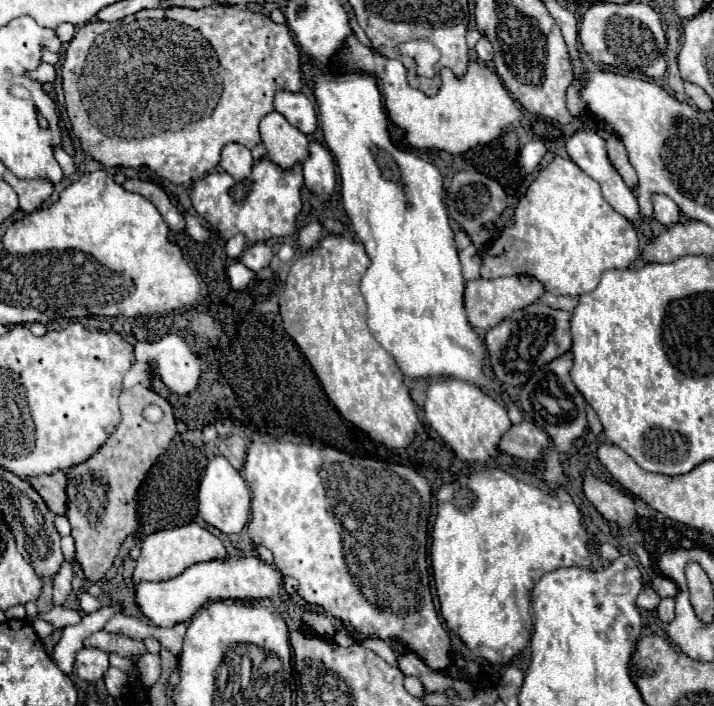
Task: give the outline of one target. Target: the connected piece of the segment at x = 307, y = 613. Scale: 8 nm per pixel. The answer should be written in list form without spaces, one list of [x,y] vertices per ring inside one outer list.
[[[304,610],[302,612],[302,622],[306,626],[310,626],[320,636],[332,638],[336,634],[336,620],[328,614],[320,614],[320,612],[314,612],[314,610]]]

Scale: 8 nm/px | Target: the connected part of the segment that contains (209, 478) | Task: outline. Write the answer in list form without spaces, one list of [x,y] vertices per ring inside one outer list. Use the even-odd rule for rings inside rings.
[[[214,456],[208,466],[206,466],[206,474],[200,482],[200,492],[198,492],[198,512],[204,518],[206,524],[212,524],[214,528],[218,528],[224,534],[238,534],[250,516],[250,490],[244,482],[244,478],[240,476],[238,470],[234,470],[230,466],[230,462],[224,456]]]

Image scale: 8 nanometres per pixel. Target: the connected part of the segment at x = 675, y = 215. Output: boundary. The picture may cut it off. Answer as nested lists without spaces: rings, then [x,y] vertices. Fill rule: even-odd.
[[[656,194],[652,196],[652,206],[654,206],[654,218],[664,224],[676,224],[680,220],[680,208],[676,206],[676,202],[664,194]]]

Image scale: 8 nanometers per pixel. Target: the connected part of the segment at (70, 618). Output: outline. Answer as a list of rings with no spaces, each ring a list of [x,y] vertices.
[[[54,606],[48,614],[38,614],[36,618],[44,618],[44,620],[48,620],[54,628],[64,628],[64,626],[80,624],[80,622],[82,622],[82,614],[80,614],[78,610],[64,608],[64,606]]]

